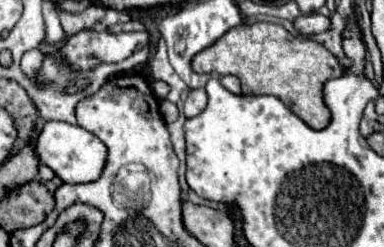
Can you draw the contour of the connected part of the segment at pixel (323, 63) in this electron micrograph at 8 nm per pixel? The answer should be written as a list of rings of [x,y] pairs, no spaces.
[[[242,23],[226,31],[212,47],[192,57],[196,73],[236,75],[242,83],[244,95],[274,95],[282,103],[292,103],[290,111],[296,113],[312,129],[322,129],[330,121],[330,111],[322,99],[322,87],[328,79],[342,75],[336,57],[316,41],[298,41],[284,27],[274,23]]]

